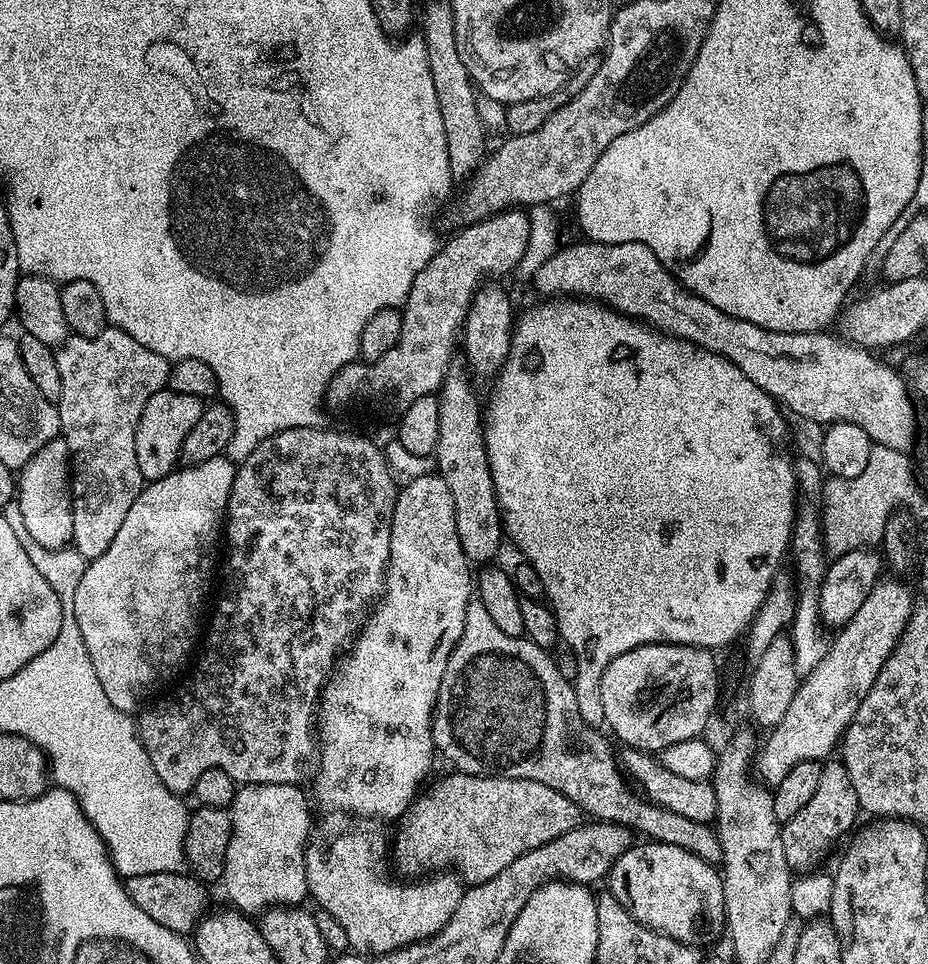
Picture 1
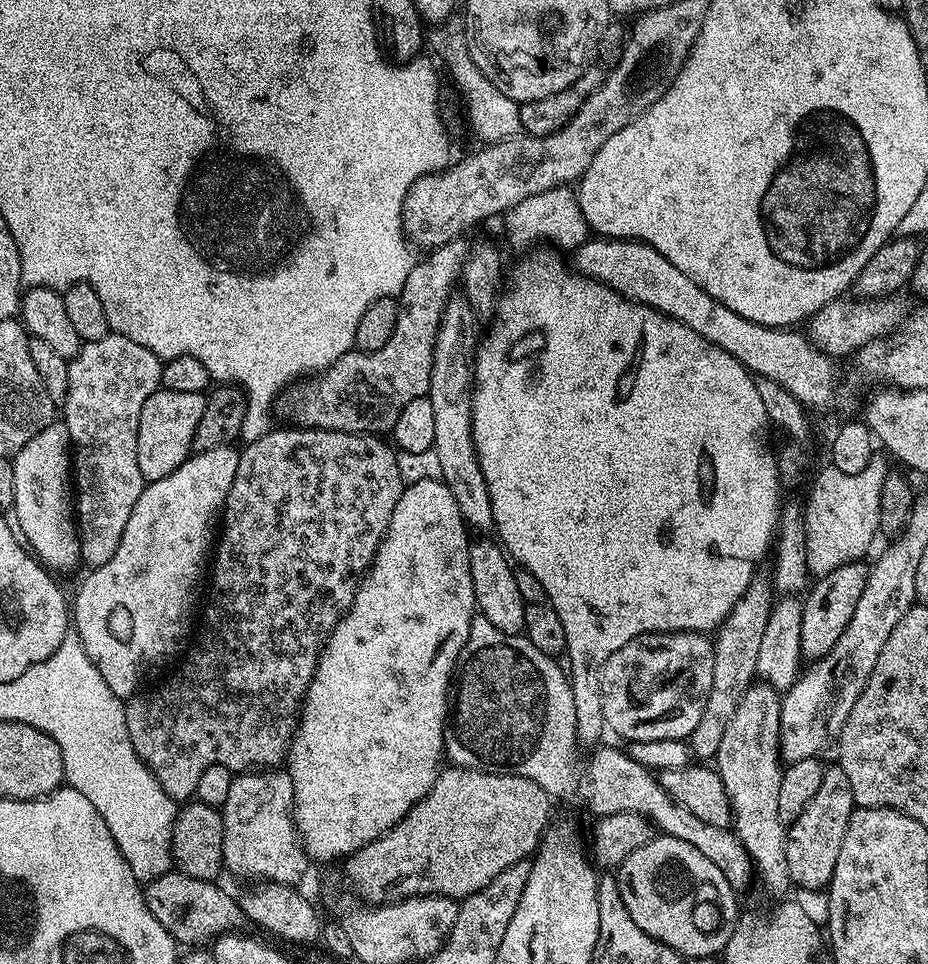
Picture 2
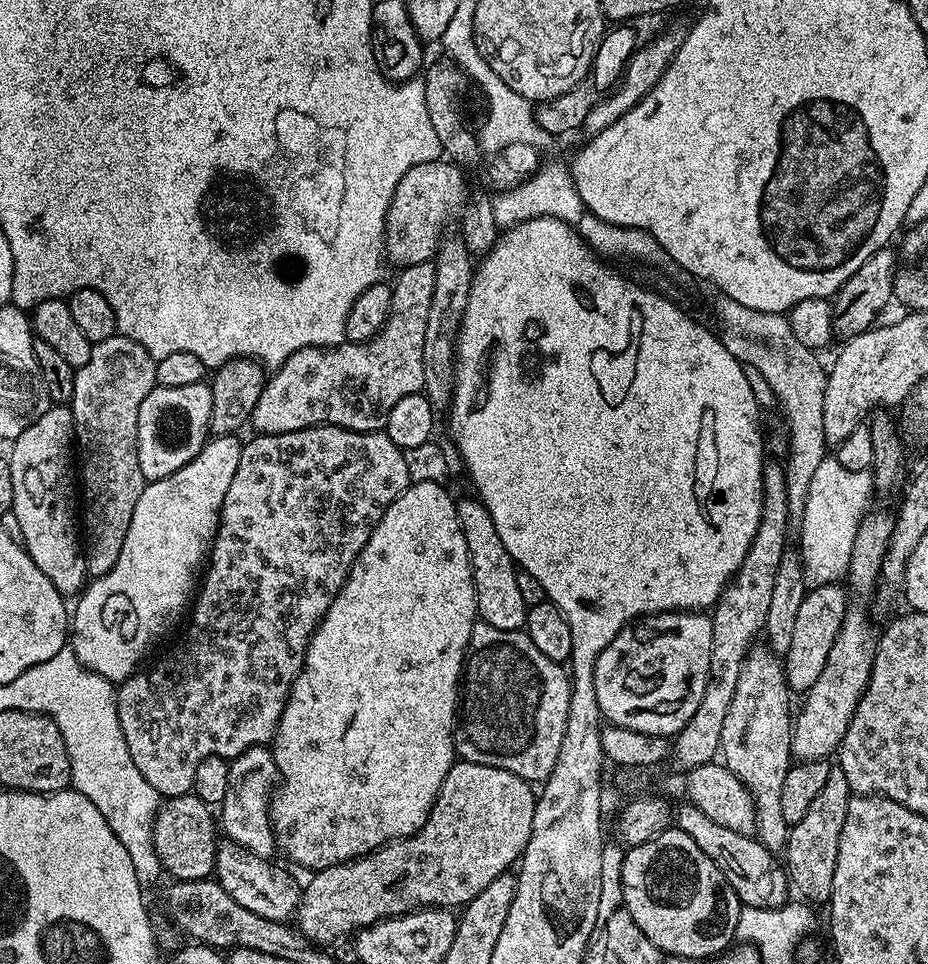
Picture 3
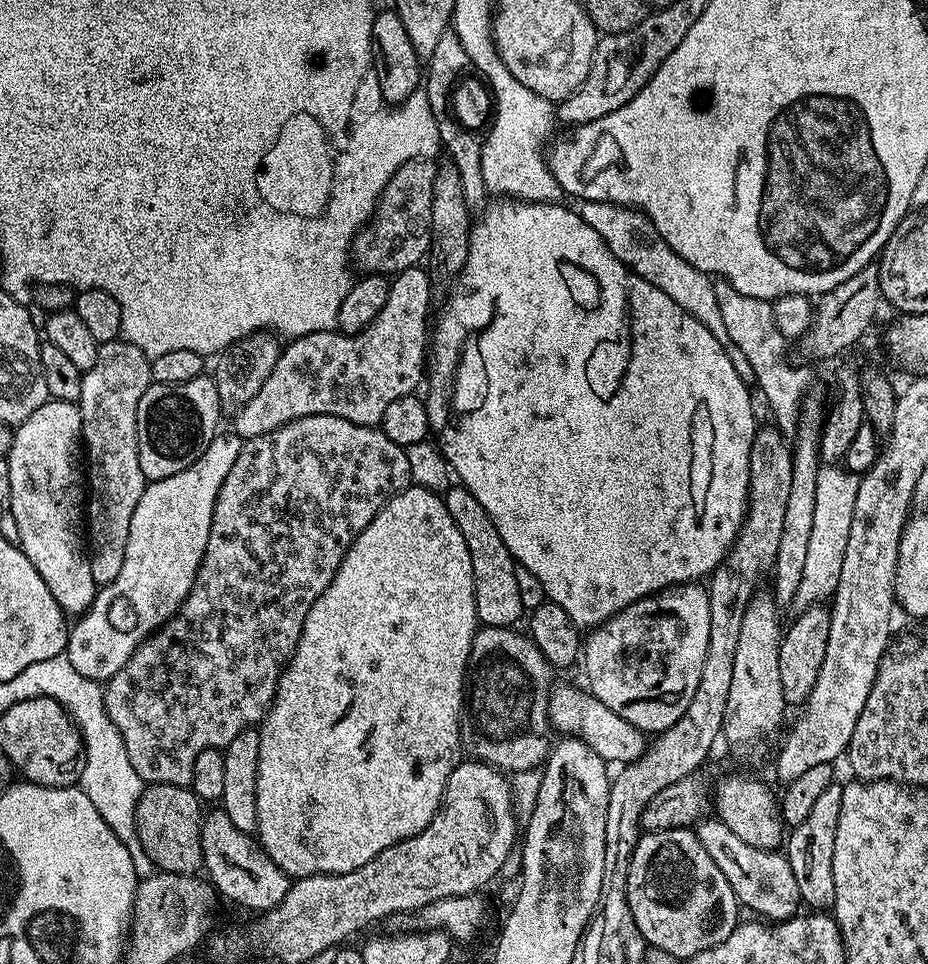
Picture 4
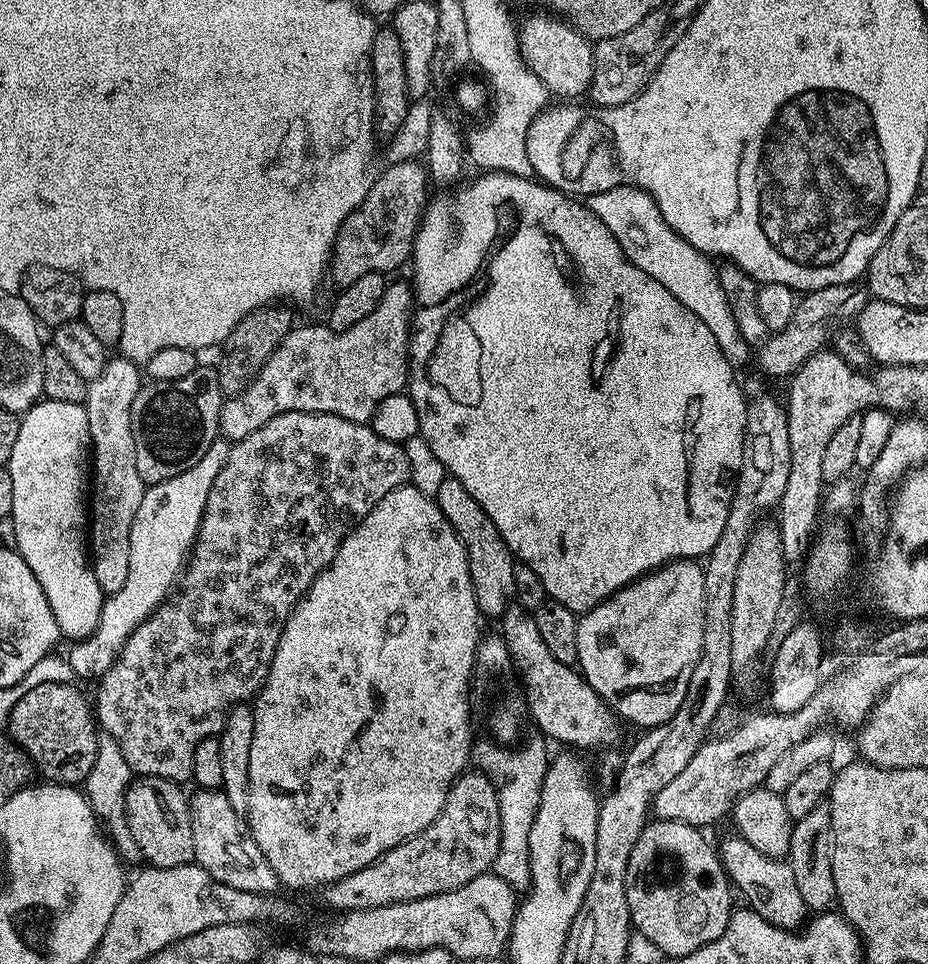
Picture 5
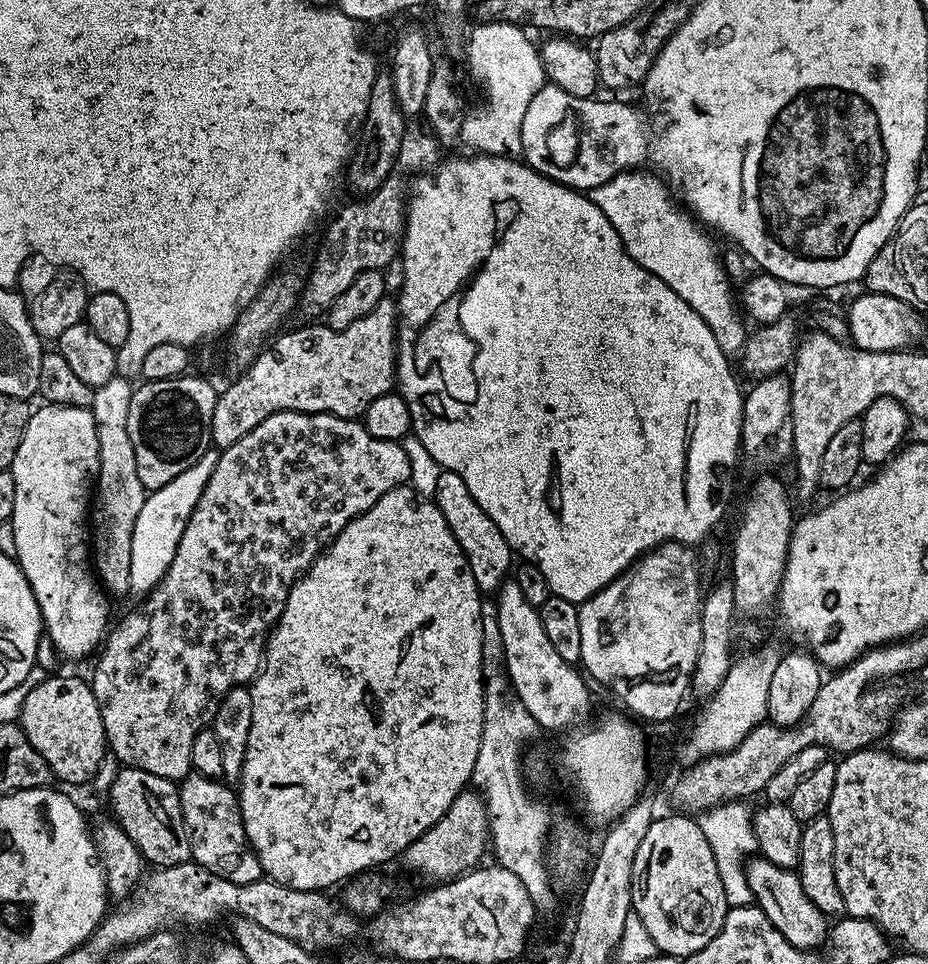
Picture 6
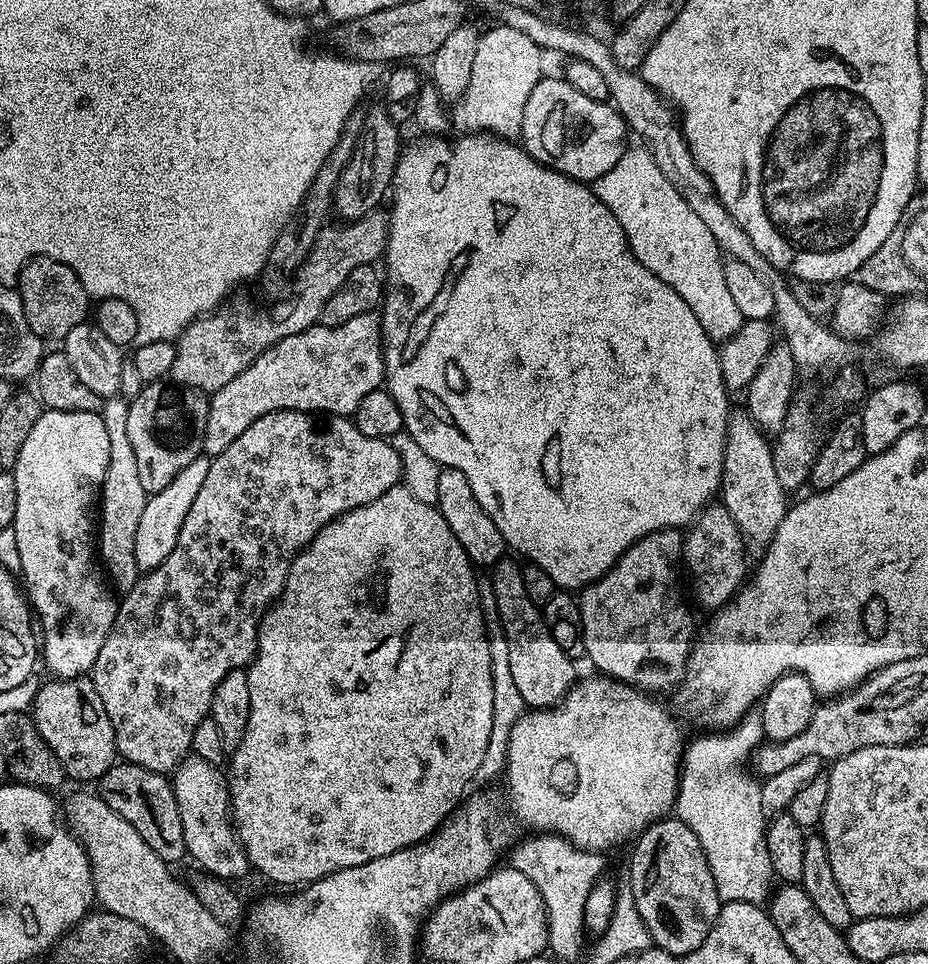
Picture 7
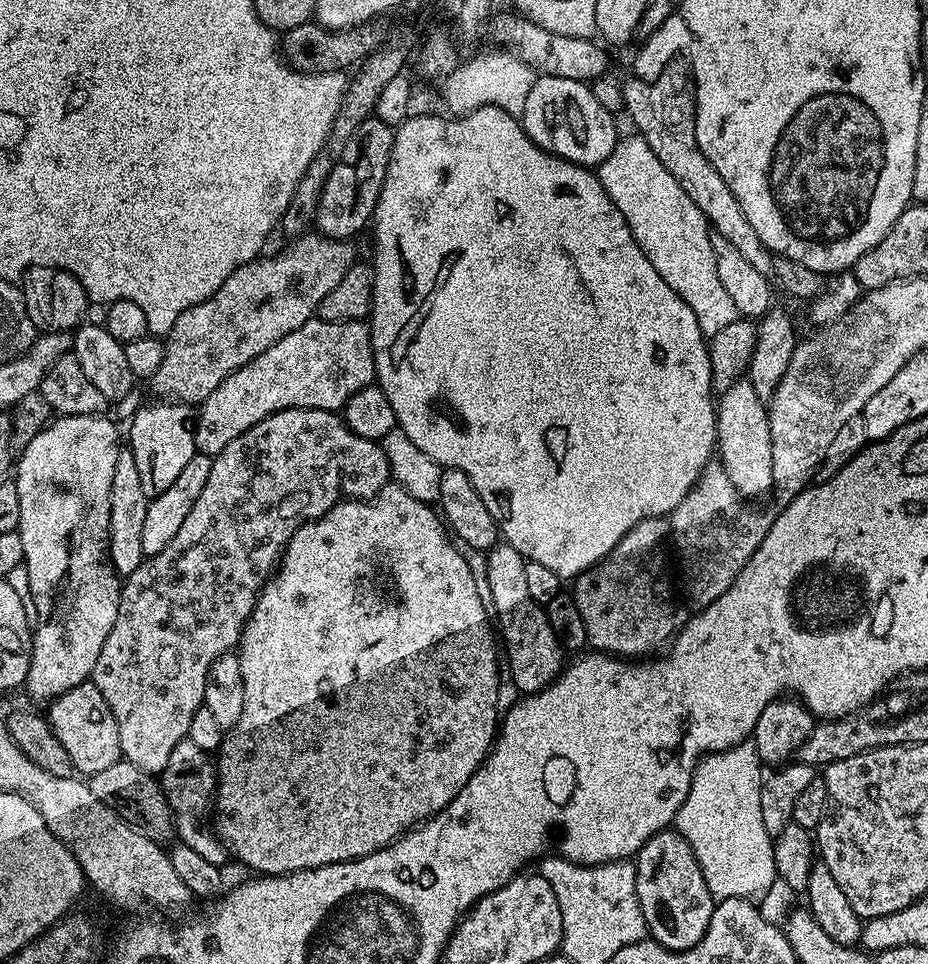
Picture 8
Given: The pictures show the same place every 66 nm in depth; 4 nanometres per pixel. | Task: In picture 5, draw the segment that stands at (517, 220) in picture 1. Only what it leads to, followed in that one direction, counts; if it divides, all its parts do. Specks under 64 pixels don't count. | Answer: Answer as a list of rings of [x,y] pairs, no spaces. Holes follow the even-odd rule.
[[[407,279],[396,280],[385,287],[382,302],[374,314],[366,314],[358,326],[350,330],[336,332],[327,323],[308,324],[305,328],[293,327],[284,341],[270,354],[266,366],[246,386],[246,390],[229,395],[220,407],[219,435],[229,442],[235,442],[254,434],[270,418],[284,412],[328,412],[332,416],[341,416],[355,424],[368,424],[374,410],[386,398],[404,392],[408,383],[408,337],[412,331],[412,313],[414,311],[414,289]]]

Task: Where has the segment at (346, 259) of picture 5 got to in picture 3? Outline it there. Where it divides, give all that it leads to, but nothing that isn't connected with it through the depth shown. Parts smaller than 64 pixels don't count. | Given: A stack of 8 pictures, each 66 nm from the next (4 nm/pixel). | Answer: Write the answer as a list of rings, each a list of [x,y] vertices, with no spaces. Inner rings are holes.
[[[441,158],[410,166],[406,174],[402,174],[402,182],[394,190],[394,198],[390,198],[390,206],[386,214],[386,260],[389,265],[407,266],[410,264],[426,264],[435,257],[436,250],[445,235],[444,223],[448,216],[454,217],[469,199],[468,184],[460,165]]]

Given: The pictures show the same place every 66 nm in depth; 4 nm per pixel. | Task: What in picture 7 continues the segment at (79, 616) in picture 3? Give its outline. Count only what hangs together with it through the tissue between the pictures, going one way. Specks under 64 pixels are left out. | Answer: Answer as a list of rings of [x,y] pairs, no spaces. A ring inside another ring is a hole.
[[[201,454],[184,467],[174,479],[163,489],[151,493],[146,502],[146,510],[142,510],[142,518],[138,522],[138,535],[134,537],[134,558],[141,570],[157,568],[174,550],[174,542],[182,530],[182,522],[186,522],[186,514],[190,514],[190,505],[202,487],[206,478],[206,470],[210,470],[209,457]]]

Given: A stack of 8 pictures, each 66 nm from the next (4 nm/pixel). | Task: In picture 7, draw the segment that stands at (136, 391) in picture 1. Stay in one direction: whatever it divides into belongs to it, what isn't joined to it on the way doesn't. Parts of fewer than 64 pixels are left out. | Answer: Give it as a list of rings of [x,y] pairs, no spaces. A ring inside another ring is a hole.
[[[123,395],[109,396],[103,401],[100,417],[106,424],[106,434],[110,438],[110,464],[106,466],[106,478],[100,487],[98,497],[98,531],[94,536],[94,547],[99,563],[117,593],[130,591],[140,579],[142,570],[134,558],[134,537],[138,535],[138,522],[150,493],[142,490],[138,475],[138,461],[134,458],[134,446],[126,434],[126,414],[128,400]]]

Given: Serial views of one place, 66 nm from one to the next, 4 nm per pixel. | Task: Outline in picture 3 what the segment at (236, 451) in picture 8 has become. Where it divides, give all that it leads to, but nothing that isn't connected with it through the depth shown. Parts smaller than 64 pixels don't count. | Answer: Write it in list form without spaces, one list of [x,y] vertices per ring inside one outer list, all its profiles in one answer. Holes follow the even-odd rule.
[[[319,424],[313,428],[303,428],[302,430],[294,430],[286,434],[274,434],[273,436],[253,435],[252,441],[247,441],[242,450],[242,458],[238,462],[238,470],[234,474],[234,478],[230,481],[230,490],[226,490],[226,502],[222,502],[222,510],[220,511],[220,525],[216,531],[216,538],[212,542],[212,551],[210,559],[206,564],[206,571],[202,576],[202,583],[199,585],[198,591],[194,597],[194,603],[190,608],[190,615],[187,617],[186,625],[188,629],[184,632],[184,644],[180,644],[177,648],[172,648],[157,664],[149,663],[147,666],[141,667],[139,670],[127,676],[125,680],[119,681],[116,688],[116,709],[118,710],[118,722],[122,726],[122,738],[126,738],[126,750],[130,750],[130,758],[134,758],[134,766],[138,766],[138,774],[142,774],[142,778],[146,778],[146,782],[150,782],[150,786],[154,786],[154,790],[162,798],[171,798],[173,796],[189,795],[194,786],[194,774],[198,770],[198,765],[202,763],[202,758],[210,758],[211,756],[220,756],[223,760],[231,762],[236,756],[240,756],[248,748],[258,748],[267,745],[272,737],[276,735],[276,727],[282,718],[282,710],[288,701],[288,695],[292,689],[292,683],[298,678],[298,674],[304,665],[304,655],[308,649],[308,643],[312,637],[312,631],[318,627],[321,618],[326,614],[326,610],[330,606],[330,602],[340,593],[342,586],[346,582],[346,578],[352,569],[352,563],[358,558],[358,554],[362,550],[362,546],[366,546],[366,542],[370,538],[370,534],[374,530],[374,526],[378,526],[378,522],[382,518],[382,514],[390,506],[390,502],[394,502],[394,498],[398,498],[408,489],[409,479],[406,470],[406,458],[404,457],[404,449],[394,446],[394,442],[390,442],[387,432],[351,432],[345,428],[338,426],[330,426],[329,424]]]

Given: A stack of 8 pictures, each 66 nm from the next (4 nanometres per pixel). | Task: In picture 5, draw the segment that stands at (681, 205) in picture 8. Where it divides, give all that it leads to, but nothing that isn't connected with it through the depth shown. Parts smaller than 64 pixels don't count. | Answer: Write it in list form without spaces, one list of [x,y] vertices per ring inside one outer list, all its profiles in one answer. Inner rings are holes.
[[[628,184],[618,186],[614,190],[602,190],[598,194],[587,197],[587,206],[596,217],[614,234],[618,246],[626,254],[638,270],[646,270],[654,282],[662,282],[686,310],[702,318],[702,323],[714,334],[714,342],[718,342],[718,350],[726,357],[726,362],[737,370],[743,370],[750,364],[750,346],[746,338],[742,338],[742,330],[738,330],[738,322],[734,322],[732,303],[728,300],[726,290],[720,285],[720,274],[717,265],[703,252],[691,248],[680,235],[662,218],[654,198],[641,188],[631,188]]]

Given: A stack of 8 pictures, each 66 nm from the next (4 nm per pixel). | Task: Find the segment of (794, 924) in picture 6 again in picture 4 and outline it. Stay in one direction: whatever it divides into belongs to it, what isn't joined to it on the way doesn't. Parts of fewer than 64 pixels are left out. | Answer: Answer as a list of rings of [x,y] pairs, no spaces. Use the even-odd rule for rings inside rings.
[[[705,818],[694,828],[698,842],[706,846],[706,854],[714,858],[714,863],[722,874],[726,874],[726,882],[730,882],[730,890],[734,890],[737,900],[745,909],[757,912],[757,917],[768,922],[783,922],[792,919],[801,911],[802,901],[798,894],[798,882],[794,878],[794,870],[790,870],[790,862],[783,851],[767,852],[758,846],[750,846],[742,842],[730,826],[723,824],[718,818]]]

